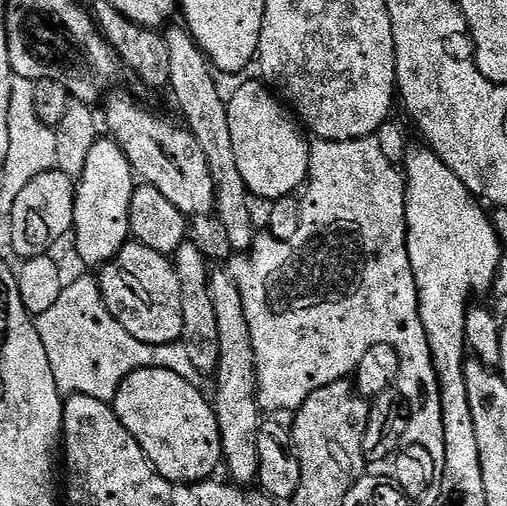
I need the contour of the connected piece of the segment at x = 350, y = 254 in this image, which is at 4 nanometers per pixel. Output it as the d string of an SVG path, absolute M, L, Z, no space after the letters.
M375 137L366 139L351 139L350 141L330 141L322 139L311 144L310 165L306 186L300 199L301 221L298 231L290 240L275 239L269 233L260 233L255 236L251 250L235 256L230 274L241 294L242 309L245 310L246 323L249 326L250 341L253 343L253 355L256 362L256 389L259 406L265 412L288 411L294 413L306 401L314 389L322 389L334 381L347 378L355 372L358 361L375 343L390 345L398 353L398 373L396 374L395 390L399 391L400 398L406 404L406 422L404 424L405 444L426 449L430 457L434 457L434 465L440 469L444 466L446 457L446 441L444 440L444 418L442 417L442 397L440 396L440 382L434 369L434 361L430 353L430 345L426 337L426 329L422 325L420 306L418 305L418 289L414 281L414 273L408 256L408 226L406 225L406 205L404 204L405 178L398 170L397 164L386 159L379 149Z

